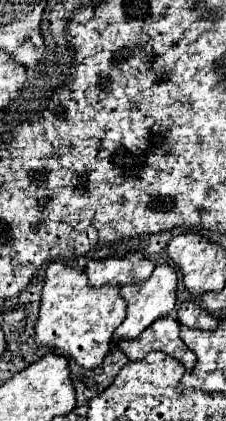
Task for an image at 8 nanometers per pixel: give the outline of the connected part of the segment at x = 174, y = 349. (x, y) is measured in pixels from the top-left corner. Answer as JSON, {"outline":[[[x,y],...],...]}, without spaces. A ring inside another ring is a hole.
{"outline":[[[174,318],[156,320],[150,328],[146,328],[146,332],[142,332],[142,336],[134,340],[122,340],[118,348],[130,360],[142,360],[148,352],[162,350],[168,356],[180,360],[186,370],[196,364],[194,352],[180,338],[180,322]]]}

